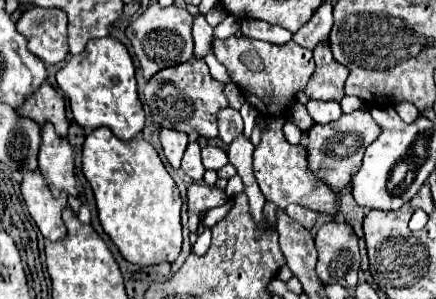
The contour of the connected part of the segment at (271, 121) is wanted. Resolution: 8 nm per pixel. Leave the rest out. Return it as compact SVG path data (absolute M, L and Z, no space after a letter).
M270 115L266 119L266 129L262 131L260 145L254 151L254 175L258 179L258 185L266 197L266 201L272 201L276 207L288 207L290 203L304 205L308 209L320 211L320 213L334 213L338 209L338 201L332 197L332 191L326 183L316 179L308 167L306 167L306 147L304 145L290 145L284 139L282 127L288 119L284 115Z

